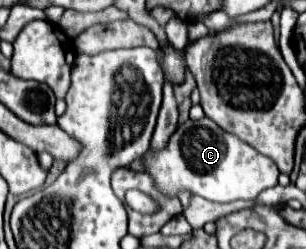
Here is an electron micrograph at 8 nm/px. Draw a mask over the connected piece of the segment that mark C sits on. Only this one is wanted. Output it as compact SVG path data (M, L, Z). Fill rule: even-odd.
M210 118L200 122L188 120L180 126L168 146L158 154L146 154L146 172L154 178L156 188L168 196L188 190L212 202L254 200L262 190L278 184L278 166L234 134L222 130Z

